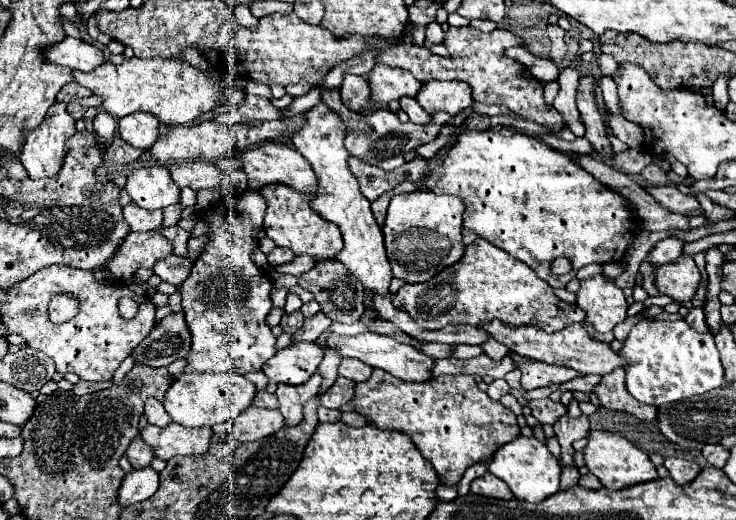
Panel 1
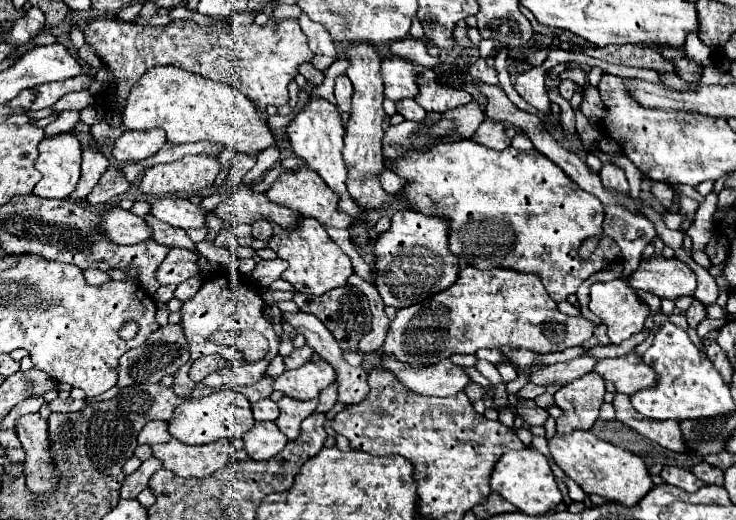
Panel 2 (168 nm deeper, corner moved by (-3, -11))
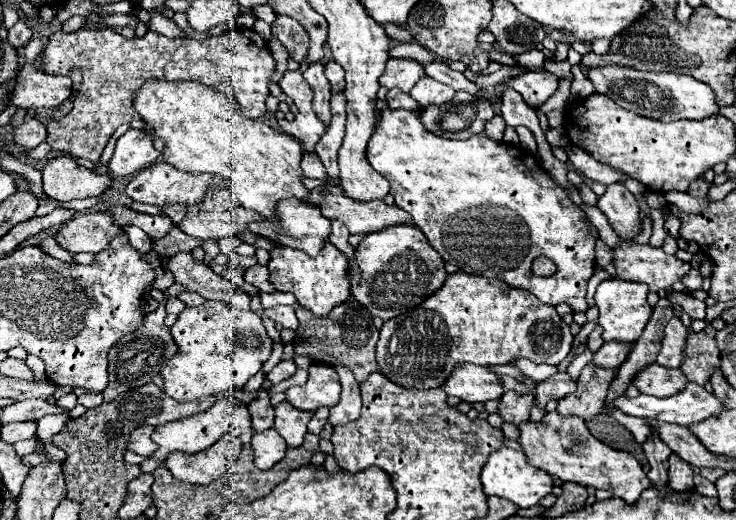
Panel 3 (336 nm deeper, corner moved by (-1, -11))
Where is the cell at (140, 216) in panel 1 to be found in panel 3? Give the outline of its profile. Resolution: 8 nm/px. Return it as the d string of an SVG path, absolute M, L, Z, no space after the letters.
M86 213L64 223L54 233L54 239L70 253L98 253L108 247L116 233L122 233L122 229L108 219L108 213Z

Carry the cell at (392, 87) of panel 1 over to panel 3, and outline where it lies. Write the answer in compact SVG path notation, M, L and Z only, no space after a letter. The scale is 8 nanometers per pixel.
M390 59L386 63L386 71L380 77L380 85L384 85L386 89L398 87L402 91L410 91L420 77L424 77L424 69L418 61L414 61L414 59Z

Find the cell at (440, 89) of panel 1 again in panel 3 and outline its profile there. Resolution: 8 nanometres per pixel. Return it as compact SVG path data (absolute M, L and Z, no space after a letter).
M422 77L410 91L410 95L420 103L420 107L428 107L428 105L442 105L448 99L452 99L454 89L432 79L432 77Z

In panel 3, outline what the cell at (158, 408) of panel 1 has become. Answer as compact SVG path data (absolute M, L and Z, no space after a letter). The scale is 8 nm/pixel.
M150 425L134 429L130 433L130 439L128 439L128 451L134 451L134 453L138 453L142 457L150 457L152 451L156 449L154 441L150 439L152 431L154 431L154 427L150 427Z

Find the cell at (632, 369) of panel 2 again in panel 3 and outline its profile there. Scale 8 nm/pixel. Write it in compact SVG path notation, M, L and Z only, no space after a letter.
M652 363L644 371L640 371L632 383L640 389L640 393L654 397L672 397L686 387L688 379L680 369L666 369L658 363Z

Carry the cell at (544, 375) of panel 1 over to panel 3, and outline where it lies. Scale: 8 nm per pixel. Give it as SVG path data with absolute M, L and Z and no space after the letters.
M594 363L586 365L578 377L578 387L568 397L560 399L560 415L578 415L584 421L594 419L604 407L608 387L616 377L614 369L604 369Z

